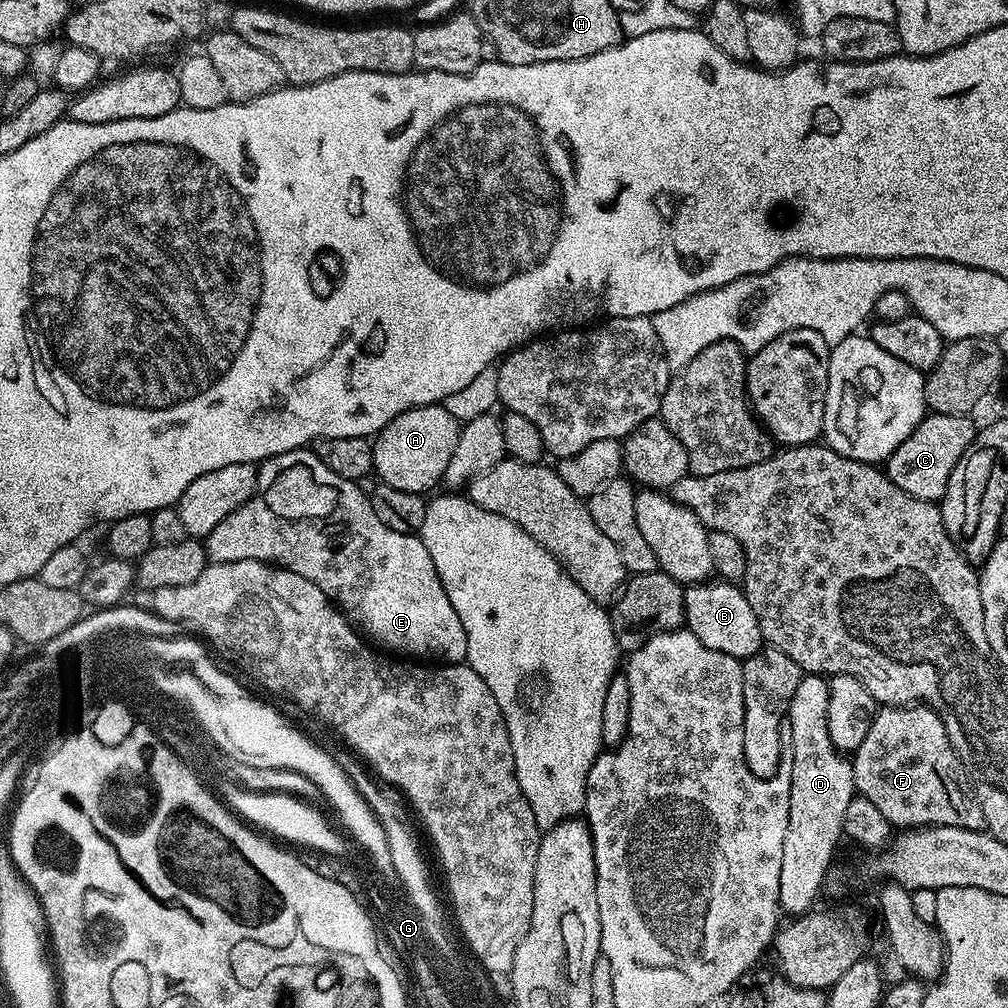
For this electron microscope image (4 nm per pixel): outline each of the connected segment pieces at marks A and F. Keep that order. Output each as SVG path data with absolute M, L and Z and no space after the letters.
M443 403L418 406L398 414L398 418L394 418L384 429L377 432L372 440L372 466L375 475L380 475L379 483L394 486L394 490L431 493L431 488L443 481L446 465L450 463L450 454L454 454L454 446L458 446L461 427L461 421L456 420L454 414L444 408Z
M926 704L881 707L851 762L857 793L869 799L897 829L937 824L977 830L985 827L972 778L954 750L942 718Z

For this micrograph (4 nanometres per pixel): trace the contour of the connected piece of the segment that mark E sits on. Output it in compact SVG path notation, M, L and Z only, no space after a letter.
M302 447L290 450L286 454L272 456L270 459L263 461L258 468L256 486L258 489L256 493L245 504L238 506L238 510L234 510L234 514L226 514L226 518L222 518L222 522L218 522L218 526L214 526L214 530L206 538L209 561L263 560L265 564L274 564L277 568L285 568L294 574L302 574L302 578L310 578L310 582L314 582L314 586L321 588L328 595L328 599L335 602L340 611L347 615L353 625L369 641L375 642L381 649L392 654L399 654L404 658L419 658L424 662L459 664L467 661L466 630L462 626L462 618L458 618L458 610L454 610L454 606L438 578L438 570L430 558L430 550L426 550L426 546L420 541L419 535L390 530L390 526L386 526L382 522L382 518L378 518L378 514L374 514L371 499L366 495L366 492L360 489L361 485L357 481L347 480L338 474L334 474L334 470L330 470L330 466L326 466L326 462L319 460L307 447Z

